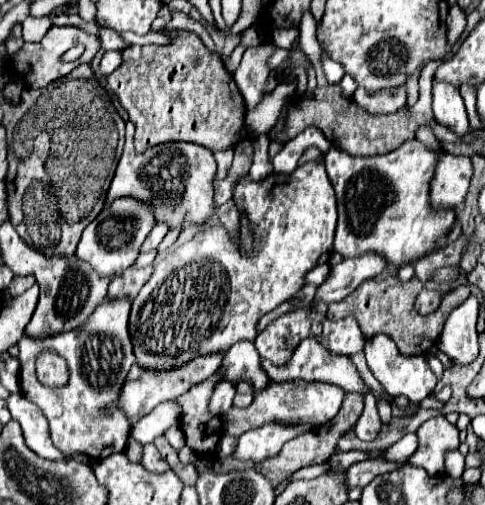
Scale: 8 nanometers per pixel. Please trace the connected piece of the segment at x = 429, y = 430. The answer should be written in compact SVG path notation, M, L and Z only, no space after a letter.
M443 414L429 418L417 430L419 448L409 458L411 466L421 466L429 476L445 474L445 452L459 448L459 428Z

